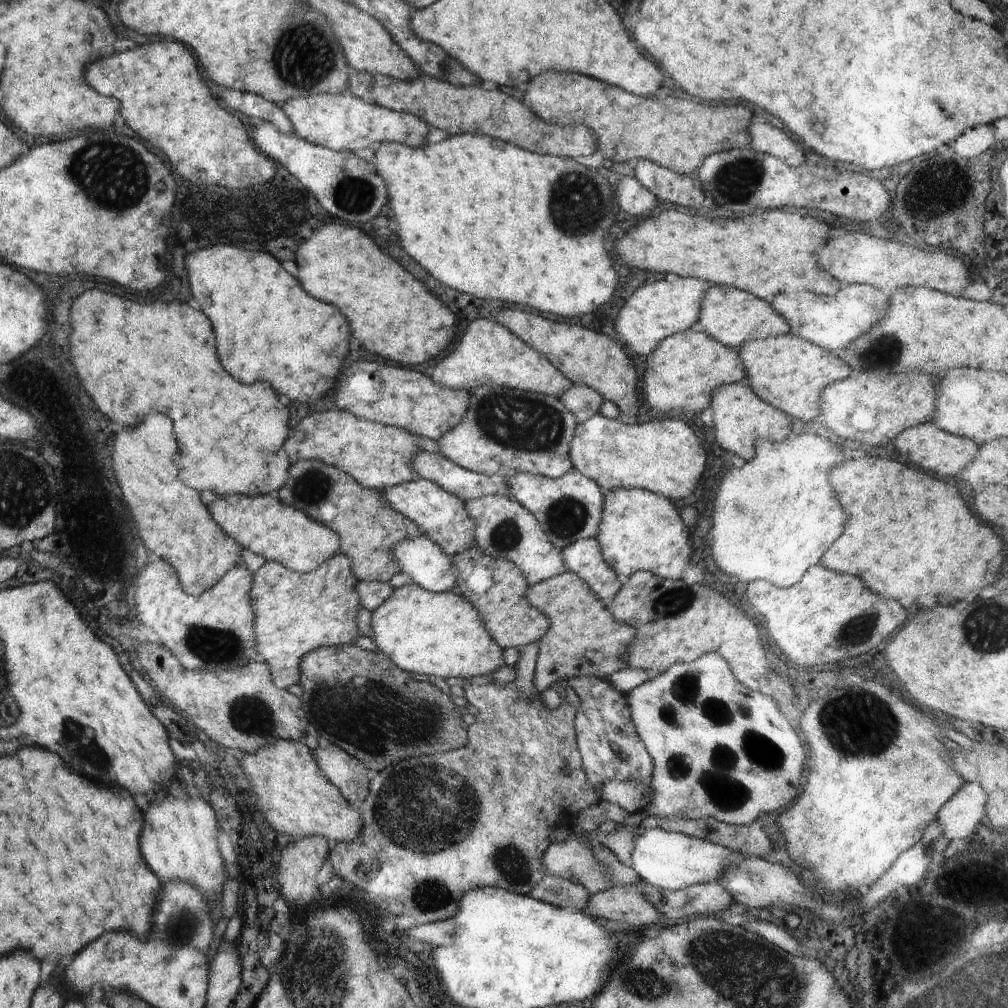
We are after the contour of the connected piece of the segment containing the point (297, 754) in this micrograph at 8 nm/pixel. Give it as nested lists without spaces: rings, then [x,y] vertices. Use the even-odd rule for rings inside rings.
[[[274,740],[256,750],[256,754],[244,754],[240,766],[252,784],[256,806],[274,830],[294,837],[318,835],[338,842],[352,842],[360,836],[360,812],[328,782],[312,758],[309,746],[301,740]]]

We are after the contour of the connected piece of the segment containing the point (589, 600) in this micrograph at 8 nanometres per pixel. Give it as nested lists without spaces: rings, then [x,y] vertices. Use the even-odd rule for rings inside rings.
[[[568,571],[560,576],[554,576],[550,580],[528,585],[526,598],[528,604],[538,608],[540,612],[544,612],[544,616],[548,616],[548,620],[550,620],[548,632],[538,642],[540,648],[535,664],[534,686],[540,693],[546,690],[550,684],[558,682],[560,678],[596,676],[606,679],[618,670],[629,668],[626,664],[626,654],[628,654],[628,646],[632,644],[632,640],[636,640],[636,628],[616,622],[616,618],[612,618],[606,605],[590,590],[590,586],[580,576]]]

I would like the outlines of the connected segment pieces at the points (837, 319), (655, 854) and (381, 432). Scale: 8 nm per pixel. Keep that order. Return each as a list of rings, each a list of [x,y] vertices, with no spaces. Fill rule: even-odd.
[[[850,284],[840,288],[840,292],[836,292],[834,296],[816,296],[806,292],[788,298],[780,292],[774,296],[772,308],[788,322],[794,336],[804,338],[820,348],[842,350],[850,340],[868,332],[868,328],[884,318],[884,314],[888,312],[888,296],[866,284]]]
[[[656,826],[634,838],[631,867],[645,883],[661,889],[678,891],[692,884],[722,881],[726,868],[738,868],[738,864],[744,858],[746,855],[742,852],[732,852],[720,844],[696,836],[665,831]]]
[[[324,410],[324,412],[314,412],[310,416],[304,416],[288,434],[288,440],[284,442],[284,452],[288,454],[288,460],[318,460],[330,466],[346,472],[352,476],[358,484],[362,484],[366,489],[378,491],[386,488],[394,488],[396,484],[404,484],[410,480],[418,479],[418,472],[412,468],[412,458],[416,452],[422,452],[417,435],[402,428],[393,427],[392,425],[383,425],[376,421],[367,421],[366,419],[352,416],[350,412],[340,412],[340,410]]]

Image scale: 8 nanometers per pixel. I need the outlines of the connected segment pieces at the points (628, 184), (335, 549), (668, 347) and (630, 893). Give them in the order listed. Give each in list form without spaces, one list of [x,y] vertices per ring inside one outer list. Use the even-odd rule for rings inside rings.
[[[624,176],[622,180],[616,180],[616,182],[618,182],[618,186],[614,188],[616,200],[622,206],[622,210],[626,210],[628,214],[644,216],[658,202],[656,196],[650,190],[646,190],[636,177]]]
[[[222,496],[210,504],[214,522],[242,549],[278,562],[290,570],[307,573],[320,568],[326,560],[340,553],[340,536],[324,524],[312,520],[304,512],[272,496]]]
[[[692,328],[664,338],[658,348],[648,356],[646,370],[641,378],[640,388],[643,401],[660,412],[670,412],[682,408],[698,415],[710,408],[712,392],[722,384],[745,382],[744,364],[738,358],[736,349],[728,348],[714,340],[706,332]]]
[[[638,884],[614,886],[591,894],[586,907],[599,914],[600,918],[609,921],[618,920],[638,928],[648,927],[659,917],[658,912],[650,904],[650,900],[642,894],[642,888]]]

